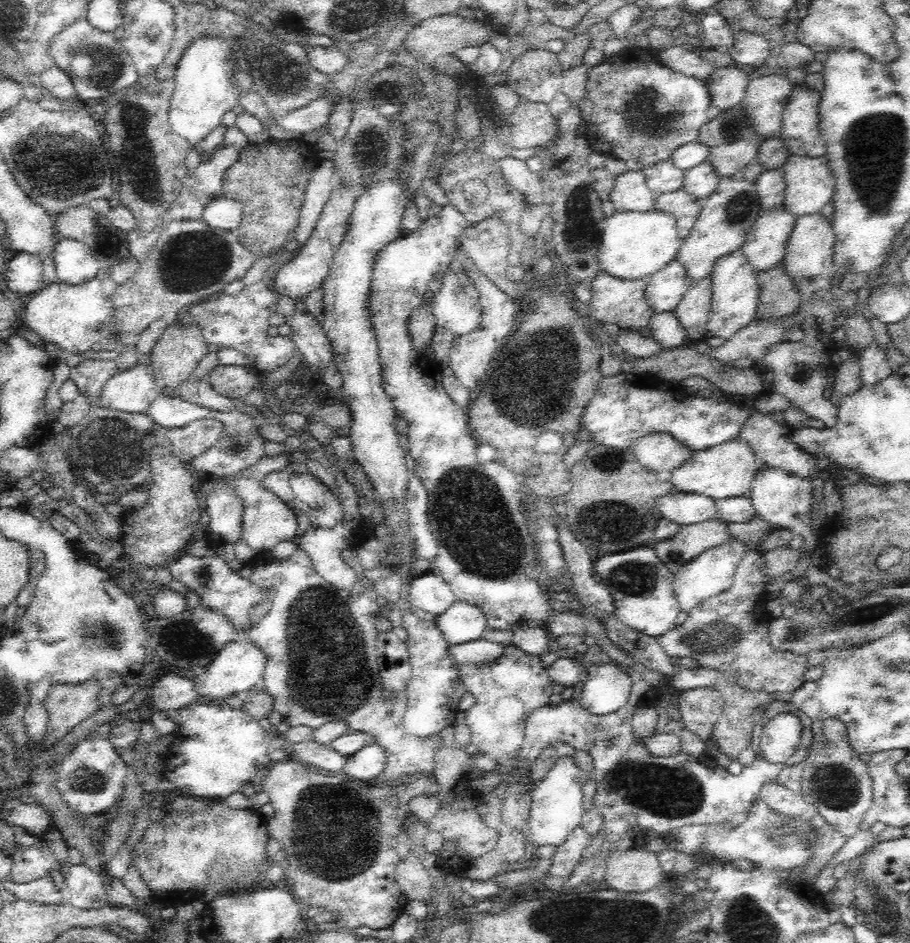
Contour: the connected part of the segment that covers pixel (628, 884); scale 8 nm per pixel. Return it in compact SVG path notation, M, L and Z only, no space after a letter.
M643 848L612 851L604 869L604 882L620 892L646 892L666 880L657 853Z

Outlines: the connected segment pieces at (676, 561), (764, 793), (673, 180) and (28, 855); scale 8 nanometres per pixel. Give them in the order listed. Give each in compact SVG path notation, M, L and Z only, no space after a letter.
M720 519L680 526L679 532L666 540L657 541L658 559L673 573L682 569L702 552L716 548L731 538L728 524Z
M770 782L761 788L759 798L765 800L774 811L788 816L800 816L804 812L804 798L800 792L792 792L778 782Z
M671 160L658 162L642 168L648 187L656 198L662 193L682 188L684 171L676 168Z
M44 844L19 846L11 857L12 866L8 879L16 884L38 880L57 867L53 853Z

